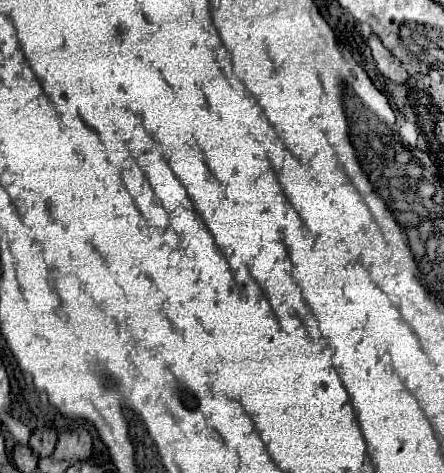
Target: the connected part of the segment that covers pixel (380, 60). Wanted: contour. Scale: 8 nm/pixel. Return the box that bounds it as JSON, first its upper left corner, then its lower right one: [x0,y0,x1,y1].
[368,34,408,84]

